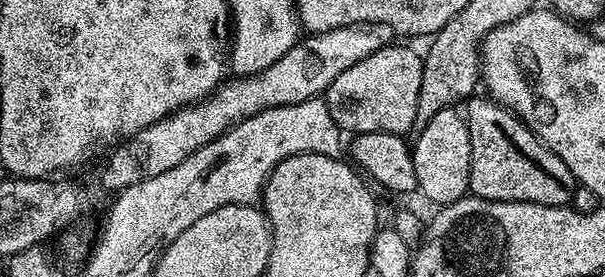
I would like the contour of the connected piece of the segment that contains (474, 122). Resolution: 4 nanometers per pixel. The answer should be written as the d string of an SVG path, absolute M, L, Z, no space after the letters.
M475 95L465 102L464 116L472 143L469 192L473 196L537 205L566 207L571 204L570 196L576 190L574 176L515 113L490 100L489 96Z

